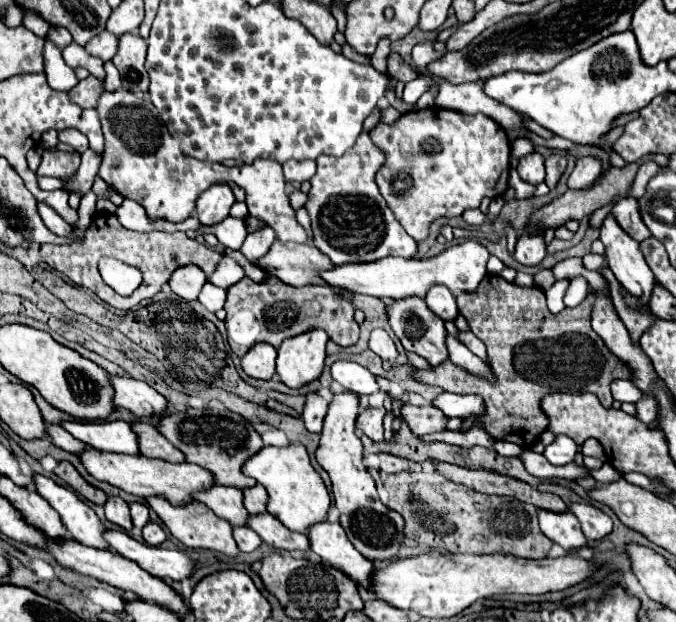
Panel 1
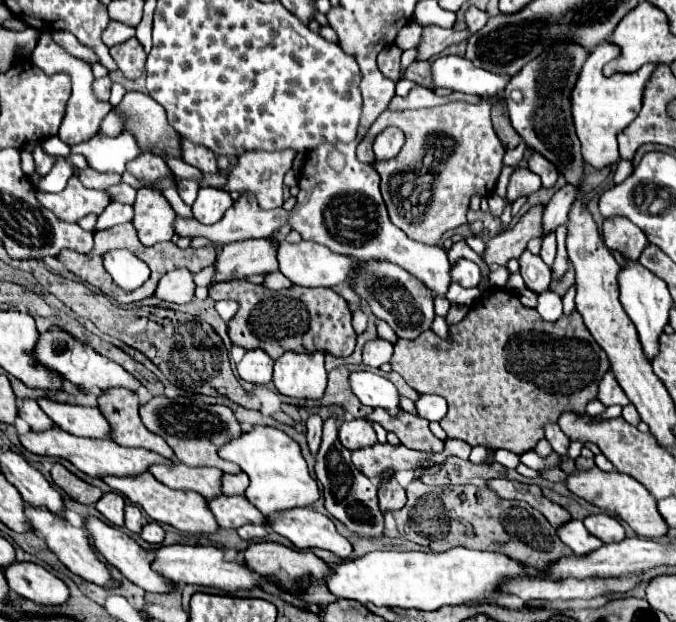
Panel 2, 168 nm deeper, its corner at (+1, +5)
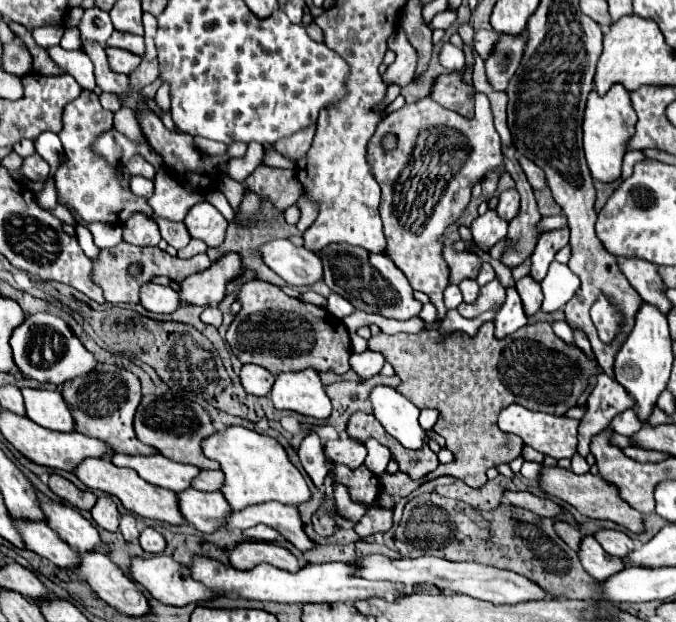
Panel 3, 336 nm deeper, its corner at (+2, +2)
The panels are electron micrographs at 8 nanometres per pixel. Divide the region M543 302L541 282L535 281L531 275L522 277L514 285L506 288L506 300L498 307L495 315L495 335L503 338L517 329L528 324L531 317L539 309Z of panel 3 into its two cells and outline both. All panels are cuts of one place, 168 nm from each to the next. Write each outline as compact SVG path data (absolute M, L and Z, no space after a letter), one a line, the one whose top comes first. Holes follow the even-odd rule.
M527 274L526 277L522 277L520 281L516 281L514 285L520 294L526 315L531 317L541 309L542 306L543 292L541 282L535 281L534 277Z
M515 285L506 288L506 300L495 315L495 335L503 338L528 324L528 315Z

